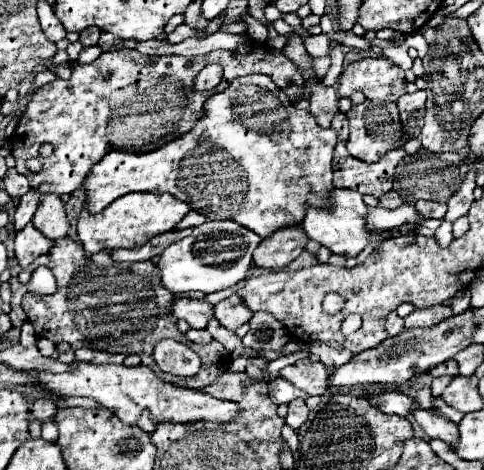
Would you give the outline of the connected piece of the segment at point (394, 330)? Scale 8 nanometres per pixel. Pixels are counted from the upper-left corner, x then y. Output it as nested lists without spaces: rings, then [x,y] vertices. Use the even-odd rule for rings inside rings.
[[[396,311],[386,317],[386,331],[390,337],[396,337],[400,331],[404,331],[404,321],[396,315]]]

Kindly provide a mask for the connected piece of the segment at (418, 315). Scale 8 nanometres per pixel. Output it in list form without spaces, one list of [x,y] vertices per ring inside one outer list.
[[[434,305],[434,307],[428,307],[428,309],[416,309],[414,313],[410,313],[404,321],[406,321],[406,329],[412,329],[412,327],[432,327],[436,323],[442,323],[444,319],[452,317],[452,309],[450,305]]]

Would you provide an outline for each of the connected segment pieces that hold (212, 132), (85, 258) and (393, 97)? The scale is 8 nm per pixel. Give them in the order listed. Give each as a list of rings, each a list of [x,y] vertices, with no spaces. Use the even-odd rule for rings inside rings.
[[[250,74],[236,78],[232,87],[222,93],[212,95],[206,105],[200,121],[196,127],[162,145],[150,153],[130,153],[130,151],[110,151],[84,181],[84,193],[90,213],[100,213],[112,201],[126,193],[134,191],[148,191],[148,193],[170,193],[180,195],[178,177],[180,177],[180,159],[188,159],[190,155],[212,155],[220,163],[220,219],[236,221],[250,231],[256,231],[262,239],[272,235],[278,229],[290,225],[302,225],[306,207],[328,207],[330,191],[334,189],[332,183],[332,151],[336,147],[336,131],[322,129],[314,115],[300,111],[294,103],[288,101],[286,93],[278,89],[275,84],[268,85],[270,78],[262,74]]]
[[[64,237],[55,241],[52,249],[41,257],[37,257],[30,267],[22,269],[20,275],[18,275],[18,281],[28,283],[30,275],[40,265],[47,266],[52,271],[56,285],[58,285],[58,291],[54,295],[26,293],[24,299],[22,299],[22,309],[28,315],[28,319],[32,321],[38,337],[46,337],[54,343],[66,341],[66,343],[70,343],[72,349],[88,347],[88,349],[98,349],[98,351],[108,351],[108,353],[124,353],[124,355],[138,353],[142,357],[152,355],[152,349],[158,343],[160,335],[174,337],[174,339],[180,339],[180,341],[186,339],[176,329],[176,321],[170,317],[172,309],[168,309],[168,307],[174,303],[174,293],[170,293],[162,287],[158,267],[156,267],[156,281],[152,277],[148,281],[148,299],[142,299],[142,301],[136,303],[136,263],[118,263],[118,261],[112,259],[110,251],[98,251],[96,255],[88,255],[88,251],[80,247],[80,243],[72,241],[70,237]]]
[[[384,57],[358,59],[338,79],[340,97],[350,97],[354,91],[362,91],[368,99],[398,101],[406,93],[406,77],[400,67]]]

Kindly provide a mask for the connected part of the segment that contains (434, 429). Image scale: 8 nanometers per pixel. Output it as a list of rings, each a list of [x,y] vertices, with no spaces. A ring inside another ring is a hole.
[[[416,407],[412,411],[412,415],[430,439],[438,437],[446,443],[456,443],[458,441],[458,425],[456,423],[440,417],[438,413],[432,413],[430,409],[422,409],[422,407]]]

